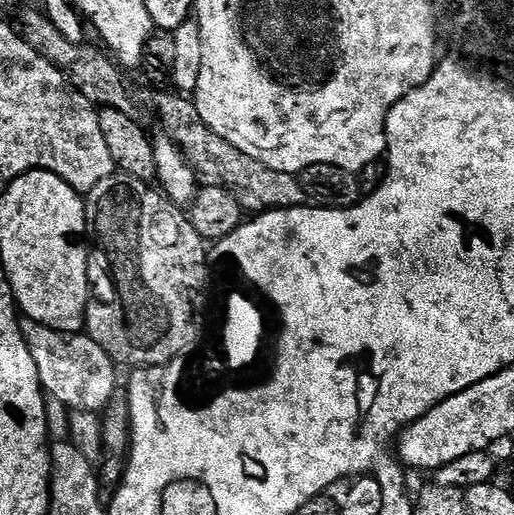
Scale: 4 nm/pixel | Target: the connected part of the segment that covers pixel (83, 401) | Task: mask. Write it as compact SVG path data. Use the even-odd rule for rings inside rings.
M25 320L21 323L21 335L25 337L31 356L35 356L35 368L39 368L41 388L48 397L63 400L70 411L104 411L105 405L119 388L118 367L107 351L95 344L88 333L68 334Z

